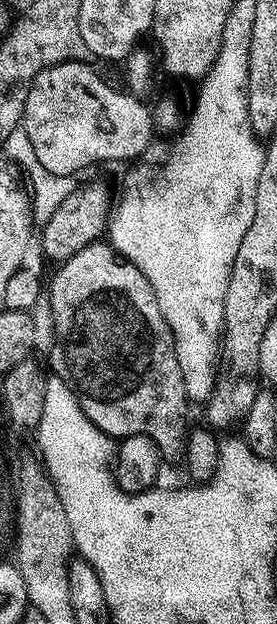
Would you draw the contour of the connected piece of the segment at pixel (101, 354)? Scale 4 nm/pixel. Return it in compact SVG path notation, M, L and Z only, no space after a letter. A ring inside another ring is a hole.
M103 241L82 248L78 253L63 259L59 266L60 271L50 283L52 312L60 316L63 310L68 310L64 318L68 327L61 338L59 335L58 342L64 345L64 370L74 383L84 414L113 440L123 440L132 434L145 434L158 444L160 457L165 463L183 463L190 429L184 409L190 405L190 399L184 393L182 368L178 368L172 329L158 308L150 280L142 276L133 262L117 254L111 245Z

